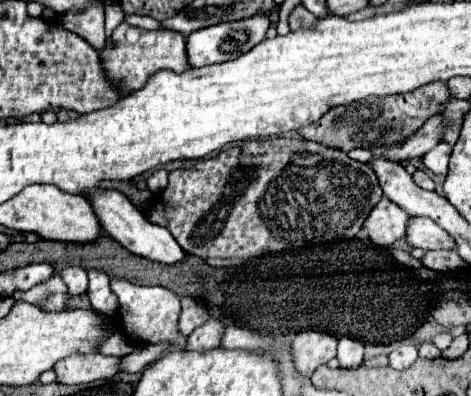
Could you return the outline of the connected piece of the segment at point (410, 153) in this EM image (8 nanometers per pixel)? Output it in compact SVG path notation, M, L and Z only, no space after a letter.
M442 115L430 117L408 141L386 149L384 157L386 157L386 159L392 159L394 163L404 163L404 161L408 161L408 159L422 157L426 151L430 151L430 149L440 141L442 127L444 127Z

